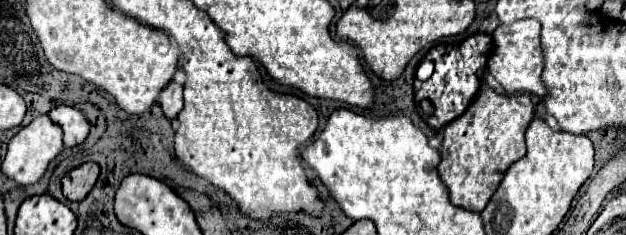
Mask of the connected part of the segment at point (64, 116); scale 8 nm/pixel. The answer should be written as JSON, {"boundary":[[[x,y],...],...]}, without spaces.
{"boundary":[[[65,104],[55,106],[49,112],[49,118],[63,128],[63,144],[67,148],[81,144],[91,130],[91,122],[85,118],[85,114],[81,110],[65,106]]]}

